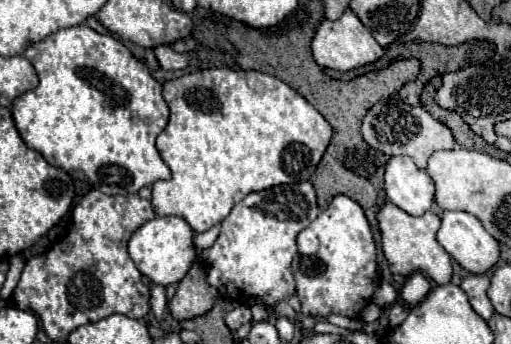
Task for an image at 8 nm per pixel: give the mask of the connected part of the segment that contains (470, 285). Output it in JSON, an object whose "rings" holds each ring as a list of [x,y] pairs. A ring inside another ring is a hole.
{"rings":[[[468,275],[468,277],[464,277],[462,283],[460,283],[462,291],[468,295],[468,301],[470,301],[472,309],[474,309],[484,321],[488,321],[488,319],[492,317],[492,313],[494,313],[492,303],[488,301],[488,295],[486,295],[486,291],[488,291],[488,281],[490,281],[488,275]]]}

